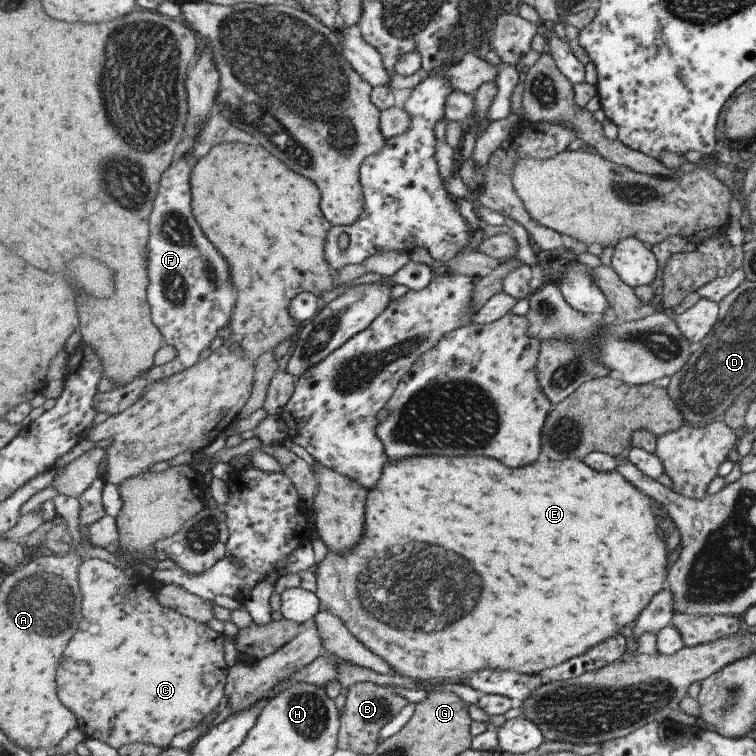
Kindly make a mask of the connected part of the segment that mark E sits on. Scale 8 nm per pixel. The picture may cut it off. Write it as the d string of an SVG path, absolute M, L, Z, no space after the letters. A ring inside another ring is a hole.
M423 456L395 463L388 460L388 466L384 469L378 488L369 492L366 503L366 535L363 536L361 544L355 546L351 552L339 554L327 550L325 560L319 566L317 596L321 598L322 610L327 610L343 620L349 632L365 648L405 677L427 680L449 678L453 674L469 676L473 672L482 672L489 668L535 675L541 670L555 668L571 658L583 656L595 646L621 635L625 626L631 622L636 623L639 616L649 607L651 600L665 587L668 572L667 557L670 553L667 550L666 534L660 527L659 516L656 515L656 506L646 493L636 488L619 472L596 472L581 460L563 460L563 462L539 460L527 468L511 470L505 464L499 464L499 460L485 456L467 456L467 458ZM467 606L475 606L475 608L467 612Z

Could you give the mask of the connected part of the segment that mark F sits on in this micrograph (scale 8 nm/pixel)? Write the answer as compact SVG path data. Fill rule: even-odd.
M185 152L183 156L177 157L172 166L164 173L160 192L151 214L151 237L148 245L148 268L151 280L148 300L152 309L152 320L162 333L165 344L172 345L177 350L176 356L168 363L153 367L147 377L148 380L135 380L129 386L123 386L119 390L97 392L95 394L95 408L99 413L109 414L109 417L121 414L127 408L133 407L156 381L187 371L190 367L198 364L203 359L203 350L209 348L209 344L219 338L221 328L230 324L238 304L239 290L232 274L231 264L213 245L213 242L203 234L203 230L191 210L192 189L191 182L189 182L189 176L191 176L189 156L193 156L193 153L187 155Z

